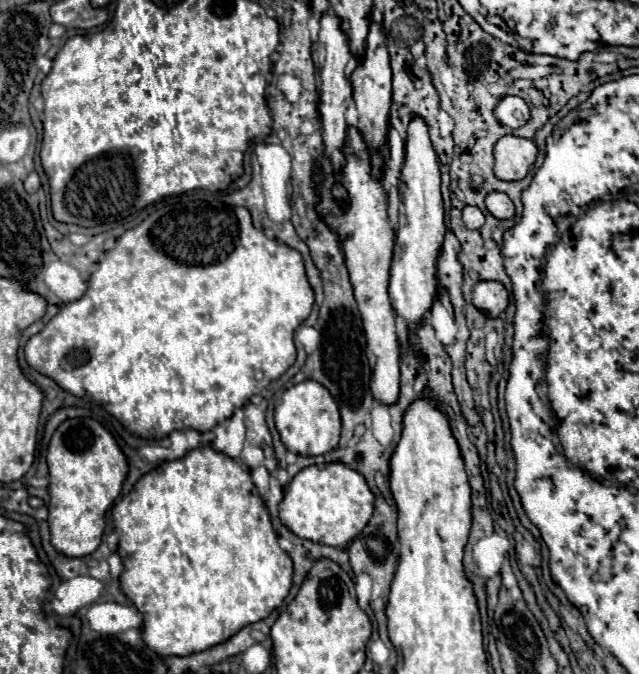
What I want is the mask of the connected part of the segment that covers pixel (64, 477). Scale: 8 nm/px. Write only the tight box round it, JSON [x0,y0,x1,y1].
[46,419,128,557]

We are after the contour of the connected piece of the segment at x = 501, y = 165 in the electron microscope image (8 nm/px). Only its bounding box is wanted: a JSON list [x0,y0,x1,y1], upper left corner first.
[494,135,538,181]

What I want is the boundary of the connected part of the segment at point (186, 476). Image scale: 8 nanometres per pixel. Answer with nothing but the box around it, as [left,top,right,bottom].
[112,445,292,657]

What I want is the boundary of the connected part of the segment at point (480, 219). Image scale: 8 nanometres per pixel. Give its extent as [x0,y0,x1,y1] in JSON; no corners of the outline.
[462,207,484,229]

